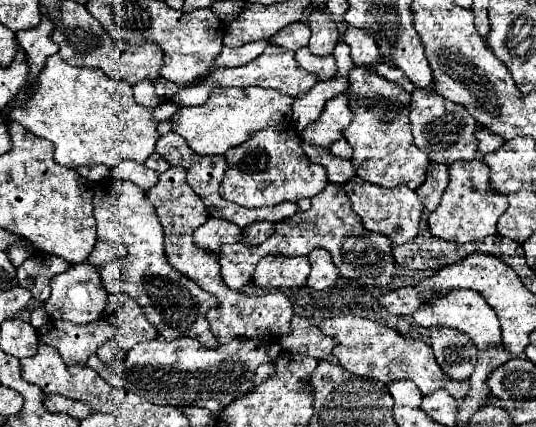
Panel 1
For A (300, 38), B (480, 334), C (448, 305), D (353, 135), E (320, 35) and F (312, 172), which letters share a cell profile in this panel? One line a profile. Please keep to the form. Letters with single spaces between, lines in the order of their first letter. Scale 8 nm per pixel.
A
B C
D
E
F

